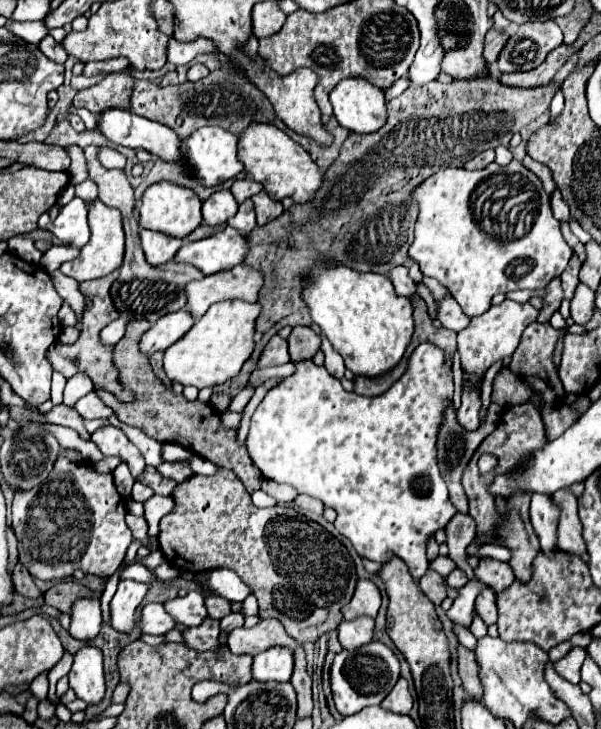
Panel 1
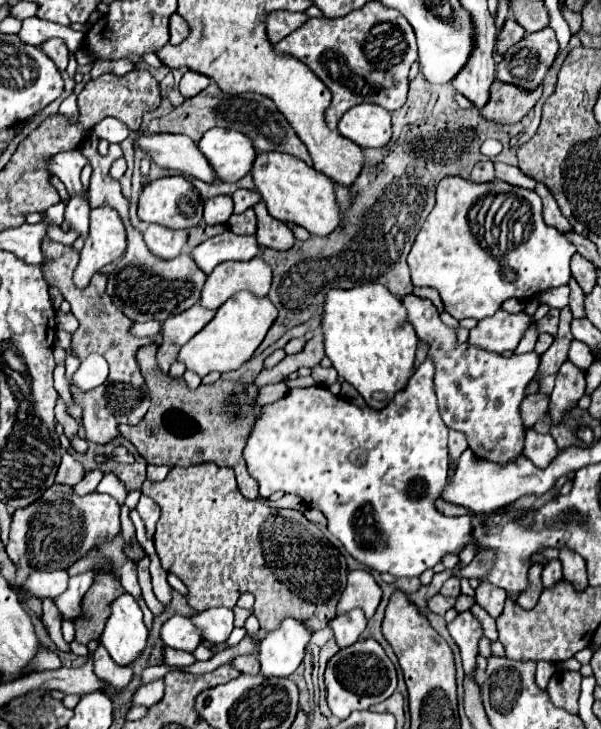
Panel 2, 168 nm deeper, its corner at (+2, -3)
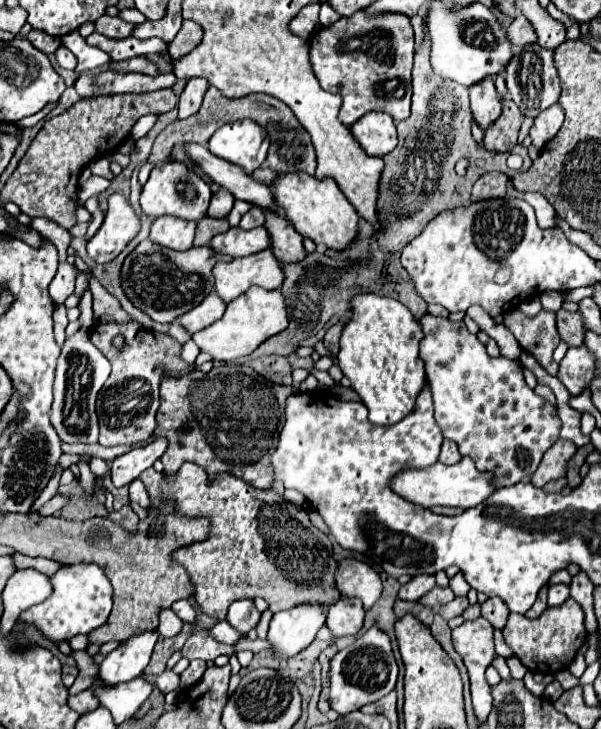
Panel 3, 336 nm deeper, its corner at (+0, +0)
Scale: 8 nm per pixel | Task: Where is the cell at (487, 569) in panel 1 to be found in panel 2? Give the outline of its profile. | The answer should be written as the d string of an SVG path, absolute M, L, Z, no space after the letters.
M479 582L479 586L475 588L477 604L481 604L493 618L497 618L501 614L505 598L507 598L507 592L489 582Z

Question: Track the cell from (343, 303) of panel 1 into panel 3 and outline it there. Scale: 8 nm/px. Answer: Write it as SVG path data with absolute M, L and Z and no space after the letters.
M375 293L355 297L351 311L353 317L341 333L339 367L369 409L369 421L373 425L395 425L415 411L415 399L425 387L425 365L419 357L421 325L405 305Z

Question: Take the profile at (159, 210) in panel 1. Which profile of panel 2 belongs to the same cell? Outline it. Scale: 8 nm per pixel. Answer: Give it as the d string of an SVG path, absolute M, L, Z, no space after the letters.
M167 176L145 184L139 196L139 218L147 224L159 224L171 230L195 228L203 218L203 200L185 176Z

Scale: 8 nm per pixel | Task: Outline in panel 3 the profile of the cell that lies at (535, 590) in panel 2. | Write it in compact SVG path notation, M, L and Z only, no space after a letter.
M541 589L535 605L525 613L525 617L527 617L527 619L537 619L545 609L547 609L547 589Z

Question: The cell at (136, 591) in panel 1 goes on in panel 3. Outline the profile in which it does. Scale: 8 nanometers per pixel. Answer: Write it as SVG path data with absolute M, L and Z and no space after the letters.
M141 633L131 637L129 641L123 641L121 647L117 647L113 653L109 653L101 667L99 667L99 681L105 687L127 683L135 677L143 675L143 669L149 663L149 657L153 653L153 645L157 643L157 633Z

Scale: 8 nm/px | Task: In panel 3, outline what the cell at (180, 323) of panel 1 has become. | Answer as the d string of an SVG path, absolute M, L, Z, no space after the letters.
M211 291L209 297L201 305L197 305L191 313L185 313L183 317L179 317L179 323L189 333L197 333L197 331L209 327L211 323L215 323L217 319L221 319L225 309L227 309L225 301L215 291Z

